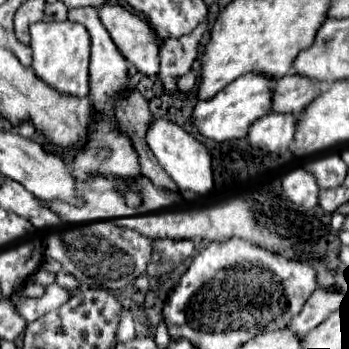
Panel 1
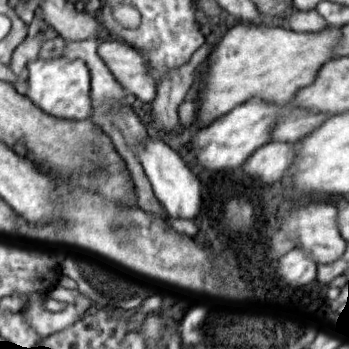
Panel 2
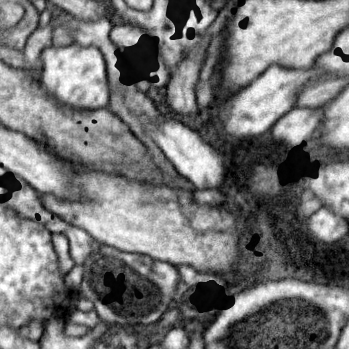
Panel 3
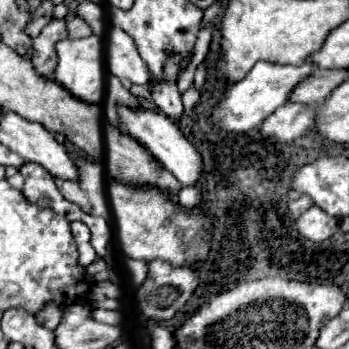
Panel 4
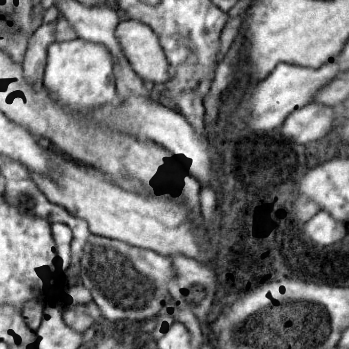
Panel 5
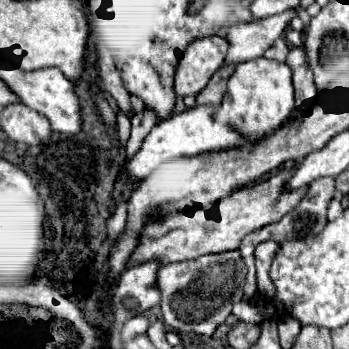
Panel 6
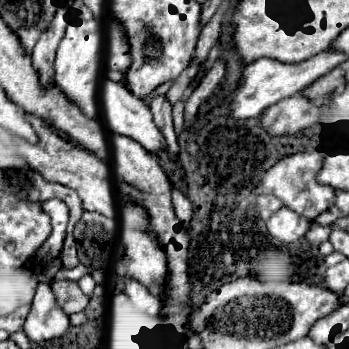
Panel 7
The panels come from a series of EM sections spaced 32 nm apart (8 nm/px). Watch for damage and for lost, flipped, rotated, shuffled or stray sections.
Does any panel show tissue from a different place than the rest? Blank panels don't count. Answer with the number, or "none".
none

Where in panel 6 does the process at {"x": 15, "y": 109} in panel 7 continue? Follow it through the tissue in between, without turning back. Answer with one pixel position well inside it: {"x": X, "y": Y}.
{"x": 339, "y": 153}

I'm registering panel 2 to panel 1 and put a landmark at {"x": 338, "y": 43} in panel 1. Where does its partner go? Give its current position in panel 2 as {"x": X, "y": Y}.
{"x": 336, "y": 82}

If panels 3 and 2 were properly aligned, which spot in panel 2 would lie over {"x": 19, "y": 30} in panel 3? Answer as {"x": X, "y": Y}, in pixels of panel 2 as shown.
{"x": 5, "y": 44}

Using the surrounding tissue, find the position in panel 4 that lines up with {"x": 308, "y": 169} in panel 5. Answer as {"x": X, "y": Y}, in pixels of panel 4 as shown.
{"x": 295, "y": 166}

